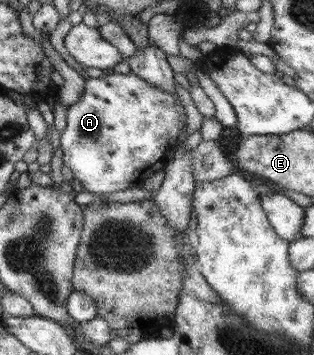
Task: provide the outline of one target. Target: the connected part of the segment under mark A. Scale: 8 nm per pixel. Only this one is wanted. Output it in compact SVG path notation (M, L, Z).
M136 74L89 77L79 100L67 109L67 125L60 135L63 164L73 172L85 191L108 193L143 186L145 180L171 162L179 146L178 136L185 127L185 118L178 96L155 88Z

